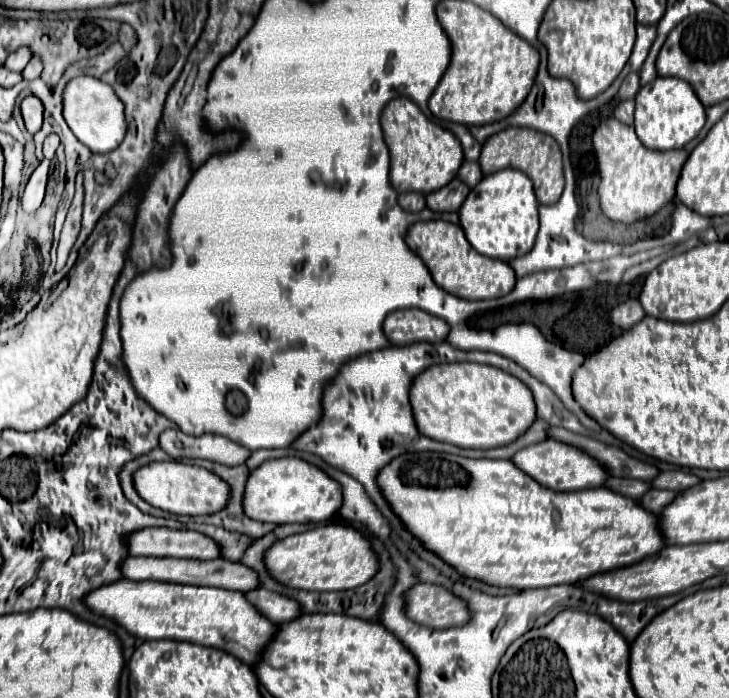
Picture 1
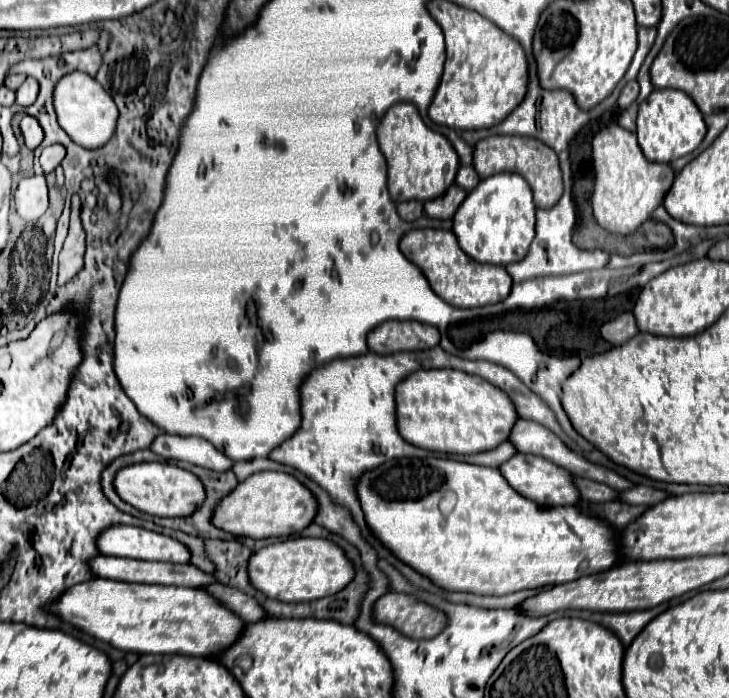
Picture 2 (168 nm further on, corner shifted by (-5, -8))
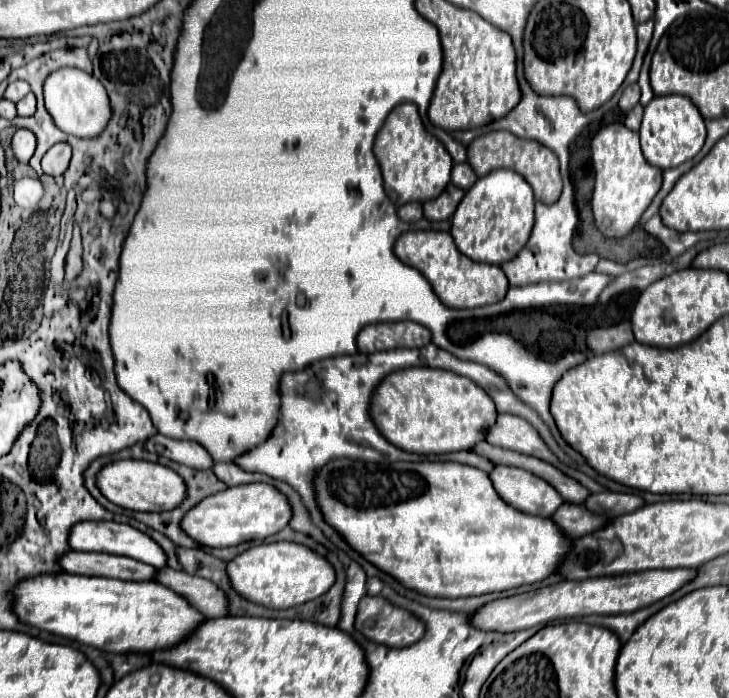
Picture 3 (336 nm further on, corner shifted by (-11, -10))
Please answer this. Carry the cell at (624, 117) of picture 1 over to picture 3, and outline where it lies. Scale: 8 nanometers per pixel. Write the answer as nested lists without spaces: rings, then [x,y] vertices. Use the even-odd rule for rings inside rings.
[[[637,104],[637,106],[627,114],[627,118],[625,118],[625,126],[637,132],[637,130],[639,130],[639,124],[641,124],[641,118],[643,118],[643,106]]]

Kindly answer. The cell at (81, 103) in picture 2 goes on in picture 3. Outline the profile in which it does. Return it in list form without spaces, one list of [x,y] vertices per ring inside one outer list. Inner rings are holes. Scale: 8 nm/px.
[[[59,68],[51,72],[43,84],[43,96],[55,126],[79,138],[95,138],[95,134],[103,132],[103,126],[107,126],[107,118],[111,118],[111,106],[103,84],[79,68]]]

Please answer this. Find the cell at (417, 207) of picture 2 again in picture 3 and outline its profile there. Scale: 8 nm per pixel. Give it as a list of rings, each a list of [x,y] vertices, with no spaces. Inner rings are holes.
[[[403,204],[397,208],[397,216],[403,222],[417,222],[423,218],[423,208],[421,204]]]

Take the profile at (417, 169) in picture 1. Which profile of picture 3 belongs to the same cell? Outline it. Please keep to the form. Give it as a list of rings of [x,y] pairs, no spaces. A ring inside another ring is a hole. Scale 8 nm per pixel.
[[[399,104],[391,110],[383,128],[375,136],[373,154],[381,168],[385,194],[395,206],[435,198],[451,180],[453,160],[445,146],[423,128],[415,104]]]

